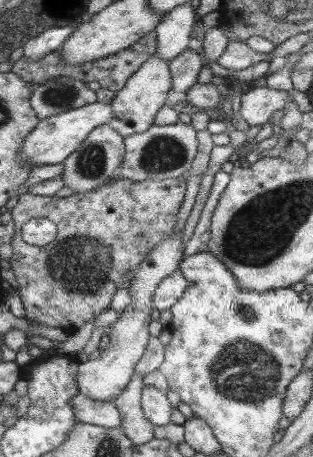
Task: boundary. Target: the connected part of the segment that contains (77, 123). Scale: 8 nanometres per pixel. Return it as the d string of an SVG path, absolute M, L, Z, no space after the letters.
M93 102L79 109L72 109L54 116L41 119L37 128L29 136L21 151L21 159L29 167L43 165L58 165L64 163L67 158L85 142L89 135L99 126L105 126L114 119L114 111L110 104Z

